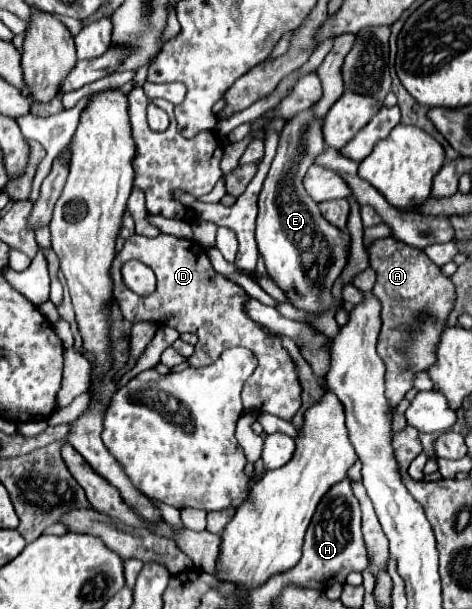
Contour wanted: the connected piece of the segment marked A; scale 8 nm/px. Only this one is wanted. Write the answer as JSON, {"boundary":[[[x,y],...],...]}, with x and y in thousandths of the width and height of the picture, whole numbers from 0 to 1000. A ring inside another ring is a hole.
{"boundary":[[[833,391],[794,394],[778,407],[786,440],[799,447],[790,483],[807,496],[807,545],[799,558],[799,578],[820,601],[816,634],[828,670],[837,670],[858,647],[875,637],[883,611],[900,611],[922,594],[926,558],[943,539],[951,512],[964,502],[964,466],[922,437],[896,411],[850,401]],[[903,514],[896,524],[886,516]]]}

